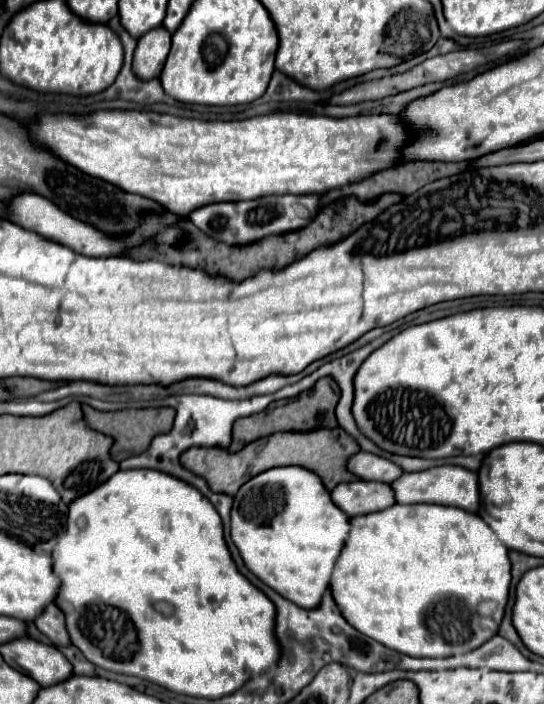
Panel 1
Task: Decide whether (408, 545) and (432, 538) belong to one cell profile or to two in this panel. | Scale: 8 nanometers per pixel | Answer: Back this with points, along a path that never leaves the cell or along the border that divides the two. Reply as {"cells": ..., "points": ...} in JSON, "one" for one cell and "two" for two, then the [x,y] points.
{"cells":"one","points":[[420,540]]}

